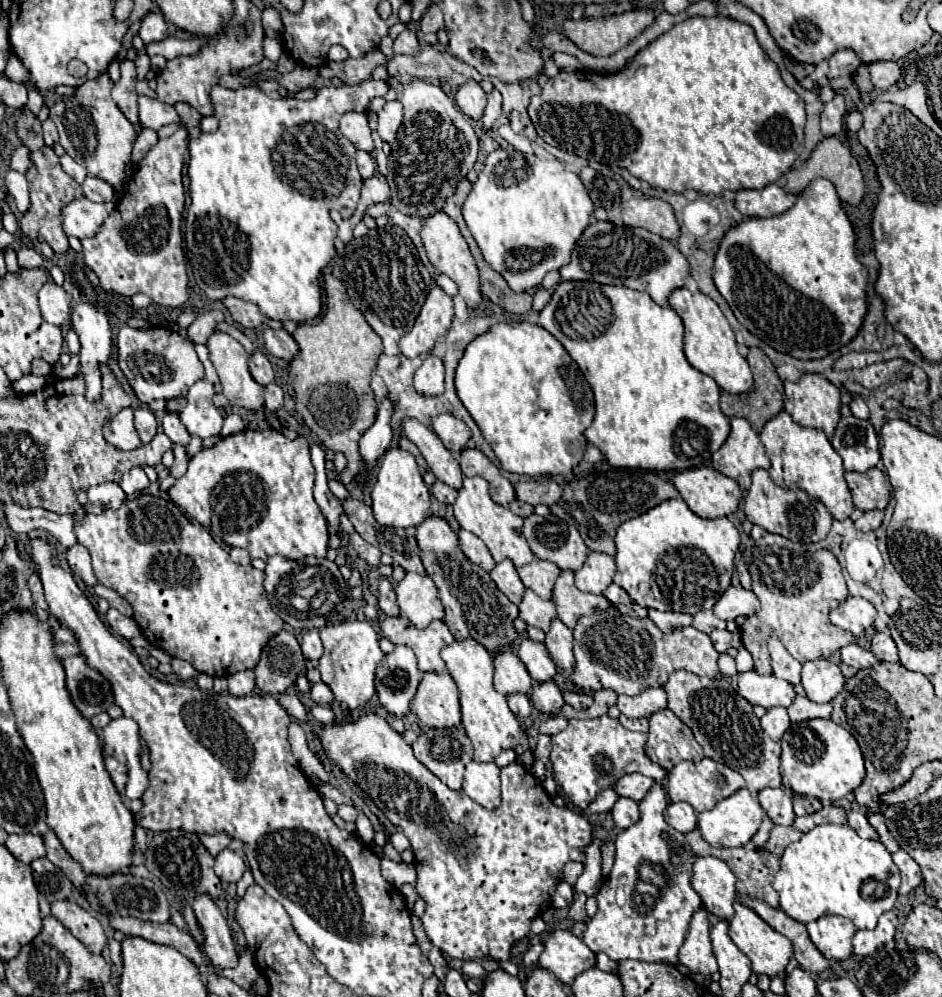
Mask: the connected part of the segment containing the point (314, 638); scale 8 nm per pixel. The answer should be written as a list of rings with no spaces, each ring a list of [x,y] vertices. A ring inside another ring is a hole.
[[[307,630],[303,634],[301,648],[303,648],[303,654],[309,660],[319,660],[321,654],[323,654],[323,644],[321,644],[321,638],[319,638],[319,630]]]

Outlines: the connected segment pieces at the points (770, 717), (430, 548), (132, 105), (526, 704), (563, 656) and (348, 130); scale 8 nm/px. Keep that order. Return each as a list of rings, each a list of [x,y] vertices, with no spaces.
[[[769,708],[767,714],[761,718],[761,728],[771,740],[779,742],[781,736],[785,734],[785,730],[789,728],[787,708]]]
[[[429,516],[417,526],[415,538],[425,572],[439,588],[439,598],[445,606],[445,624],[453,632],[455,640],[477,640],[491,656],[501,652],[501,648],[511,646],[517,640],[513,620],[519,616],[519,608],[495,586],[483,568],[469,562],[469,558],[461,552],[457,534],[451,526],[443,518]]]
[[[131,60],[121,62],[121,80],[113,86],[113,102],[119,106],[119,110],[125,114],[125,118],[137,126],[139,114],[137,114],[135,84],[137,84],[135,64]]]
[[[511,694],[511,696],[507,696],[507,702],[515,716],[525,718],[531,714],[531,702],[529,702],[529,696],[525,696],[525,694]]]
[[[559,618],[553,620],[551,630],[547,632],[547,638],[545,638],[545,646],[559,668],[563,668],[565,672],[573,670],[573,664],[575,664],[573,632]]]
[[[347,112],[341,118],[341,134],[357,148],[357,150],[365,150],[371,152],[373,146],[373,138],[371,138],[371,128],[367,124],[367,116],[357,114],[357,112]]]

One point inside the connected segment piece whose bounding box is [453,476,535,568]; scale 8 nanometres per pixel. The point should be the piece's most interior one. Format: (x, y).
(498, 527)

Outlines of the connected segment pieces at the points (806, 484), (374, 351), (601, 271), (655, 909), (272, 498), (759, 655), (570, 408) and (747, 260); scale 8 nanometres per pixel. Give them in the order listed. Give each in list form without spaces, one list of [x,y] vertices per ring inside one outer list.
[[[783,410],[779,416],[771,418],[761,430],[761,442],[771,458],[771,478],[777,486],[789,490],[803,490],[811,498],[823,502],[835,520],[845,520],[855,510],[849,486],[845,484],[845,468],[841,456],[829,444],[825,432],[815,428],[803,428],[791,420],[791,416]]]
[[[325,274],[327,314],[319,324],[299,324],[293,338],[299,344],[299,354],[289,364],[289,380],[295,390],[297,412],[305,424],[319,436],[319,440],[333,452],[347,456],[347,468],[339,474],[343,484],[349,484],[363,472],[363,458],[359,454],[361,434],[373,426],[377,416],[377,402],[371,390],[371,374],[377,358],[383,352],[381,338],[369,328],[365,316],[349,300],[345,286],[333,274]]]
[[[611,222],[589,224],[575,244],[571,262],[559,272],[563,280],[591,280],[647,292],[659,306],[667,306],[669,294],[683,288],[687,276],[691,274],[687,258],[669,240],[663,240],[645,228],[615,226]]]
[[[655,784],[647,796],[639,802],[641,810],[641,820],[627,828],[621,830],[617,840],[615,840],[615,864],[613,870],[602,882],[599,892],[597,892],[597,914],[587,922],[583,942],[593,950],[593,952],[605,952],[613,960],[645,960],[645,962],[665,962],[665,964],[677,964],[677,950],[681,948],[687,930],[689,930],[689,920],[691,916],[703,906],[699,894],[691,886],[691,876],[693,876],[693,860],[697,860],[695,852],[691,850],[689,842],[685,840],[683,832],[677,832],[671,828],[663,812],[669,806],[667,796],[659,784]]]
[[[243,430],[223,438],[213,448],[203,448],[189,460],[185,476],[181,476],[171,488],[169,498],[185,510],[185,514],[205,526],[211,534],[219,536],[227,546],[243,548],[251,558],[267,560],[281,554],[291,560],[307,556],[325,558],[327,554],[327,520],[313,498],[315,468],[311,464],[309,442],[303,436],[287,440],[277,430]]]
[[[751,546],[741,552],[741,560],[751,574],[751,592],[761,602],[761,610],[749,616],[741,630],[743,646],[751,652],[757,674],[771,674],[771,658],[767,650],[767,640],[771,636],[779,638],[787,652],[799,660],[809,662],[817,658],[829,658],[851,642],[849,632],[833,626],[829,622],[829,610],[841,604],[847,596],[847,584],[841,566],[833,552],[791,552],[785,550],[785,568],[779,556],[769,554],[769,550]]]
[[[519,322],[517,326],[493,326],[467,346],[457,366],[455,388],[459,400],[469,410],[507,472],[527,476],[567,474],[583,460],[583,452],[587,448],[587,438],[583,432],[589,428],[595,416],[593,392],[579,366],[573,362],[561,342],[545,328],[531,322]]]
[[[825,178],[813,180],[813,182],[799,194],[795,206],[789,208],[785,214],[773,216],[773,218],[747,218],[747,220],[743,220],[741,224],[733,226],[733,228],[725,234],[725,238],[723,238],[721,246],[719,246],[719,252],[717,252],[717,256],[715,256],[713,280],[715,280],[715,286],[717,286],[717,290],[721,292],[721,296],[723,296],[723,298],[727,300],[727,304],[731,306],[733,314],[737,316],[737,320],[739,320],[753,336],[757,336],[759,340],[763,340],[765,344],[769,344],[769,346],[775,348],[777,352],[785,352],[785,354],[789,354],[789,356],[793,356],[793,358],[799,358],[799,360],[825,358],[825,356],[829,356],[831,352],[835,352],[835,350],[839,350],[839,348],[843,348],[845,344],[849,344],[849,342],[857,336],[857,332],[859,332],[859,328],[861,328],[861,324],[863,324],[863,318],[865,318],[865,314],[867,314],[867,310],[869,310],[869,302],[867,302],[867,280],[869,280],[869,272],[867,272],[867,268],[855,258],[855,230],[853,230],[853,226],[851,226],[851,222],[849,222],[849,218],[847,218],[847,214],[845,214],[845,210],[843,210],[843,206],[841,206],[841,200],[839,200],[839,196],[837,196],[835,186],[833,186],[829,180],[825,180]]]

